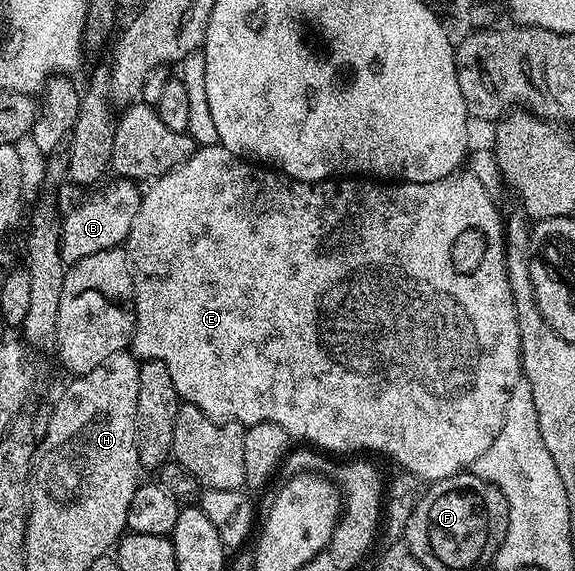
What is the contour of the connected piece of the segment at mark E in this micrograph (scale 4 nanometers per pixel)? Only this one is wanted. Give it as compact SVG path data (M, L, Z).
M218 144L218 145L204 145L204 146L202 146L202 147L199 147L199 148L196 148L196 151L195 151L195 154L194 154L194 155L192 155L192 157L191 157L191 158L189 158L189 159L188 159L188 160L187 160L187 161L186 161L186 162L185 162L185 163L181 163L181 164L180 164L180 165L179 165L179 166L178 166L178 167L177 167L177 168L176 168L176 169L174 169L174 170L173 170L173 171L169 171L169 172L168 172L168 173L166 173L166 174L165 174L165 175L161 175L161 176L160 176L160 177L156 177L156 178L154 178L154 180L152 180L152 181L151 181L151 182L150 182L150 184L148 184L148 185L147 185L147 186L146 186L146 189L145 189L145 192L144 192L144 193L143 193L143 202L142 202L142 203L141 203L141 207L140 207L140 208L139 208L139 210L138 210L138 211L137 211L137 219L133 219L133 227L132 227L132 228L131 228L131 230L130 230L130 231L129 231L129 235L128 235L128 236L127 236L127 239L126 239L126 242L125 242L125 248L126 248L126 250L127 250L127 257L128 257L128 259L129 259L129 260L130 260L130 261L131 261L131 274L132 274L132 275L133 275L133 279L134 279L134 280L135 280L135 334L134 334L134 335L133 335L133 339L132 339L132 340L131 340L131 343L130 343L130 346L129 346L129 349L130 349L130 352L132 352L132 353L134 353L134 354L135 354L135 356L136 356L136 358L139 358L139 359L142 359L142 360L143 360L143 361L160 361L160 362L161 362L161 363L165 363L165 367L169 367L169 375L173 375L173 387L177 387L177 391L178 391L178 392L179 392L179 396L180 396L180 398L182 398L182 400L183 400L183 401L184 401L184 402L186 402L186 404L189 404L189 405L192 405L192 406L193 406L193 407L197 407L197 408L198 408L198 409L200 409L200 410L201 410L201 411L205 411L205 415L209 415L209 416L210 416L210 417L211 417L211 418L212 418L212 419L214 419L214 420L215 420L215 421L218 421L218 422L220 422L220 423L226 423L226 422L229 422L229 421L235 421L235 422L236 422L236 423L238 423L238 424L239 424L239 425L241 425L241 426L244 426L244 427L246 427L246 426L248 426L248 425L256 425L256 424L257 424L257 423L261 423L261 422L262 422L262 421L268 421L268 422L269 422L269 423L277 423L277 427L285 427L285 431L286 431L286 432L287 432L287 433L288 433L288 435L290 435L290 436L291 436L291 438L293 438L293 439L294 439L294 440L295 440L295 441L296 441L296 442L299 442L299 443L306 443L306 444L307 444L307 445L308 445L308 446L311 446L311 447L314 447L314 448L315 448L315 449L316 449L316 450L319 450L319 451L322 451L322 449L328 449L328 451L329 451L329 452L331 452L331 453L351 453L351 454L347 454L347 455L359 455L359 454L362 454L362 453L359 453L359 452L361 452L361 451L362 451L362 449L364 449L364 451L365 451L365 452L367 452L367 453L380 453L380 455L381 455L381 456L383 456L383 457L388 457L388 459L389 459L389 460L391 460L391 461L396 461L396 463L397 463L397 464L399 464L399 465L400 465L400 466L399 466L399 467L398 467L398 468L399 468L399 469L400 469L400 470L402 470L402 472L405 472L405 473L412 473L412 475L413 475L413 476L417 476L417 477L419 477L419 478L422 478L422 479L423 479L423 481L425 481L425 482L427 482L427 483L434 483L434 482L436 482L436 481L440 481L440 480L441 480L441 479L445 479L445 478L446 478L446 477L454 477L454 476L455 476L455 474L456 474L456 473L462 473L462 472L464 472L464 471L467 471L467 470L470 470L470 468L471 468L471 464L473 464L473 462L475 462L475 461L476 461L476 460L477 460L477 459L481 459L481 455L485 455L485 451L489 451L489 447L493 447L493 443L494 443L494 442L495 442L495 440L496 440L496 439L497 439L497 435L498 435L498 434L499 434L499 432L500 432L500 431L501 431L501 427L502 427L502 426L503 426L503 424L504 424L504 423L505 423L505 407L506 407L506 406L507 406L507 404L508 404L508 403L509 403L509 397L510 397L510 395L511 395L511 392L512 392L512 391L513 391L513 389L514 389L514 387L515 387L515 385L518 385L518 384L520 384L520 381L521 381L521 370L522 370L522 367L523 367L523 360L522 360L522 359L521 359L521 335L520 335L520 334L519 334L519 328L518 328L518 327L517 327L517 311L516 311L516 310L515 310L515 300L514 300L514 299L513 299L513 295L512 295L512 294L511 294L511 288L510 288L510 287L509 287L509 279L508 279L508 278L507 278L507 262L506 262L506 260L505 260L505 221L504 221L504 218L503 218L503 217L502 217L502 216L501 216L501 217L500 217L500 218L499 218L499 209L498 209L498 207L497 207L497 206L495 206L495 201L494 201L494 199L493 199L493 198L491 198L491 197L490 197L490 195L489 195L489 194L487 194L487 189L486 189L486 187L485 187L485 186L483 186L483 185L482 185L482 183L481 183L481 182L479 182L479 181L478 181L478 179L477 179L477 178L475 178L475 177L474 177L474 175L473 175L473 174L471 174L471 173L463 173L463 172L464 172L464 171L456 171L456 172L454 172L454 173L450 173L450 175L449 175L449 176L448 176L448 177L446 177L446 178L445 178L445 179L437 179L437 180L436 180L436 181L430 181L430 182L429 182L429 183L413 183L413 182L412 182L412 181L401 181L401 182L398 182L398 183L376 183L376 182L375 182L375 181L374 181L374 180L371 180L371 179L332 179L332 180L329 180L329 181L295 181L295 180L293 180L293 179L292 179L292 177L286 177L286 175L285 175L285 174L283 174L283 173L281 173L281 172L278 172L278 171L276 171L276 170L274 170L274 169L272 169L272 168L270 168L270 167L267 167L267 168L263 168L263 167L260 167L260 166L259 166L259 165L258 165L258 164L255 164L255 163L252 163L252 162L250 162L250 161L248 161L248 160L246 160L246 159L244 159L244 158L241 158L241 157L234 157L234 155L233 155L233 154L232 154L232 153L230 153L230 152L229 152L229 151L228 151L228 150L227 150L227 148L226 148L226 147L225 147L225 146L224 146L224 145L220 145L220 144Z

